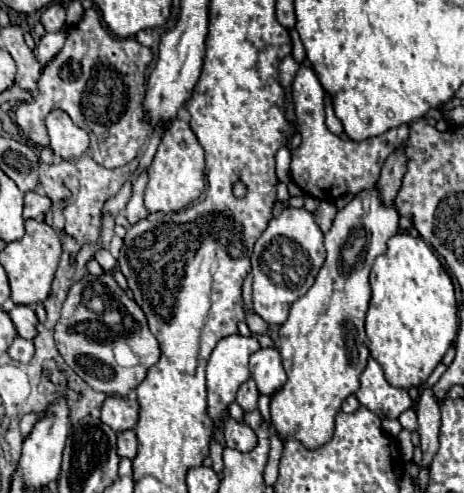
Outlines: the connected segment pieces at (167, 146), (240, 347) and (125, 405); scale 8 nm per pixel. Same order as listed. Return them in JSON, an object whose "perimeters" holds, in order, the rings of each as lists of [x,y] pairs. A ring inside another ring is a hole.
{"perimeters":[[[[174,120],[166,130],[158,152],[148,168],[148,186],[144,204],[148,212],[178,212],[194,202],[204,190],[204,150],[198,144],[192,128],[184,120]]],[[[230,334],[218,340],[216,348],[210,354],[208,368],[206,368],[206,386],[208,386],[208,414],[212,416],[214,424],[222,424],[222,420],[228,416],[228,404],[234,402],[236,392],[240,384],[244,384],[250,378],[250,368],[248,368],[248,358],[252,352],[256,352],[260,347],[256,336],[242,336],[242,334]]],[[[108,396],[100,408],[100,418],[114,432],[124,432],[134,428],[138,422],[138,402],[122,396]]]]}

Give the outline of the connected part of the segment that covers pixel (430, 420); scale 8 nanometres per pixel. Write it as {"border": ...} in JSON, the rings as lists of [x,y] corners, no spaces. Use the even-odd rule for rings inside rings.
{"border":[[[426,386],[420,402],[418,402],[418,434],[420,434],[420,448],[422,448],[422,462],[420,466],[428,466],[432,456],[438,450],[438,432],[440,432],[440,404],[434,400],[434,392]]]}

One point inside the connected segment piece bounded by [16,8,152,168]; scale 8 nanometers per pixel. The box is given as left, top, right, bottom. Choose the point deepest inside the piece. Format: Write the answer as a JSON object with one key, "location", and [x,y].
{"location":[99,81]}

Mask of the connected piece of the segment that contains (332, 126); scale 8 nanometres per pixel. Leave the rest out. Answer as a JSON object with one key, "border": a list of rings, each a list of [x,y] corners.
{"border":[[[325,93],[324,103],[325,103],[325,113],[326,113],[325,123],[327,128],[332,133],[336,135],[341,135],[343,133],[343,126],[342,123],[335,116],[333,104],[332,102],[330,102],[330,96],[328,96],[328,93]]]}

